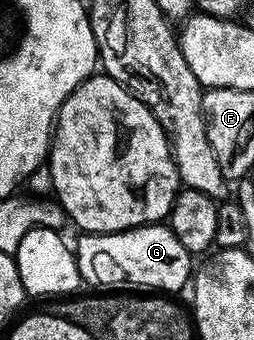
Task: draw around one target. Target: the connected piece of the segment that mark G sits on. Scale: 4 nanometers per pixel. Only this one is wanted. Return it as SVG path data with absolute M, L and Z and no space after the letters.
M145 224L113 234L84 232L79 237L74 242L74 253L80 281L85 287L107 288L112 292L139 288L144 292L163 292L168 296L176 296L184 285L189 285L193 277L194 256L182 248L182 240L174 236L172 227L167 224Z

